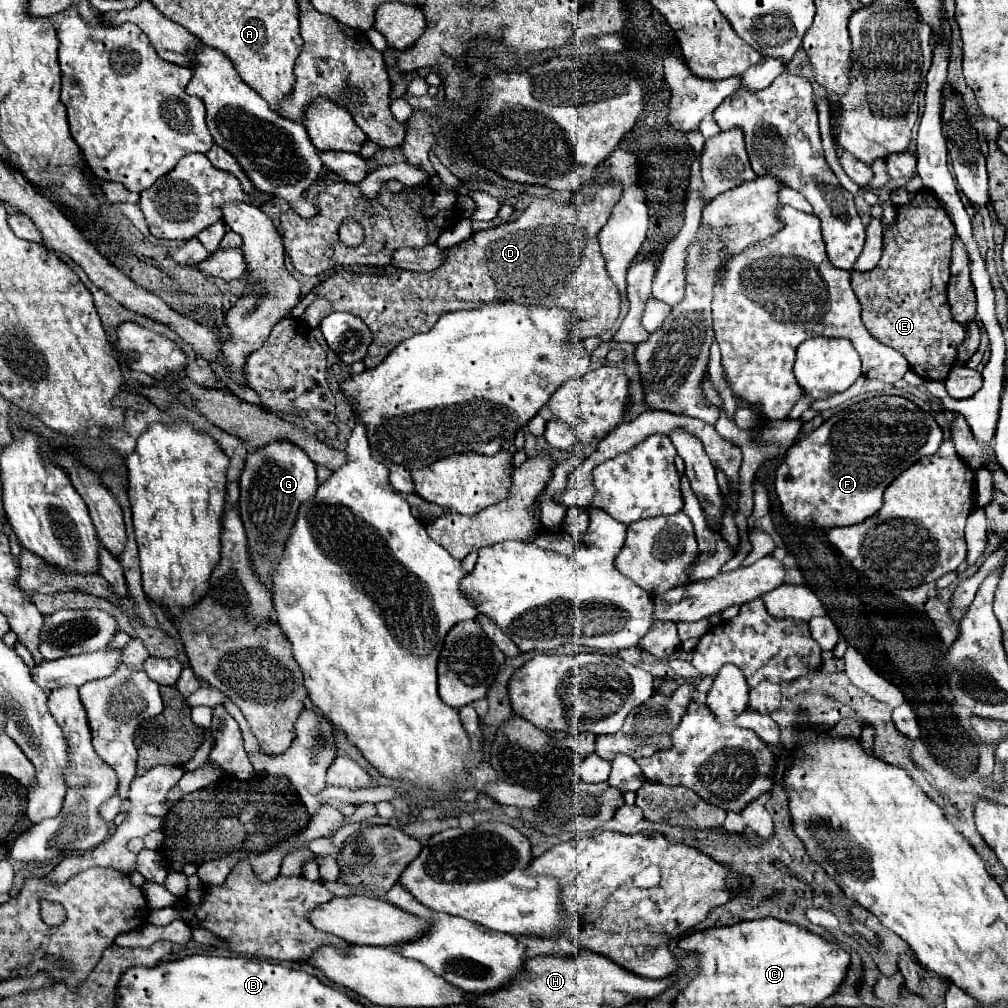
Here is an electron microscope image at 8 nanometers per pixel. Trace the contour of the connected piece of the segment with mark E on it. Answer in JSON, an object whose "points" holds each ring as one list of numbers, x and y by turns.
{"points":[[920,192,910,204,898,208,896,222,884,230,884,250,878,266,870,272,852,272,852,288,862,304,862,320,866,328,882,344,898,350,908,360,910,368,924,380,944,380,948,376,956,358,956,348,966,336,966,328,962,328,962,324,952,318,946,298,952,238,955,233,948,214,928,192]]}

